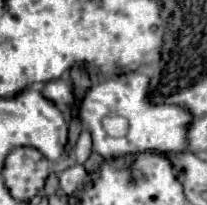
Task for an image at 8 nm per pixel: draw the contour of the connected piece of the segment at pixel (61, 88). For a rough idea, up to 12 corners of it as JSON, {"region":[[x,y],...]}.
{"region":[[62,79],[46,83],[44,97],[56,105],[74,103],[72,87]]}

